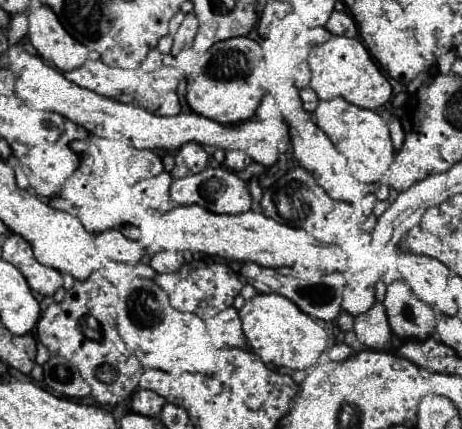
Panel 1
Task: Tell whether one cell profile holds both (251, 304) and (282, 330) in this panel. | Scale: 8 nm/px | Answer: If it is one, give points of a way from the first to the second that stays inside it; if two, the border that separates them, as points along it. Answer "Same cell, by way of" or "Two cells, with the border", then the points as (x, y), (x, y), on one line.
Same cell, by way of (265, 322)

